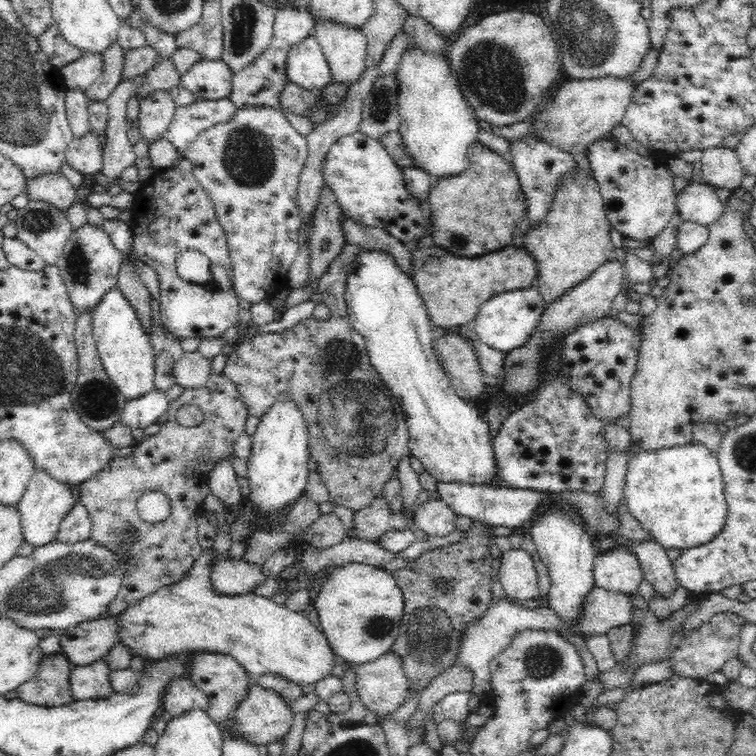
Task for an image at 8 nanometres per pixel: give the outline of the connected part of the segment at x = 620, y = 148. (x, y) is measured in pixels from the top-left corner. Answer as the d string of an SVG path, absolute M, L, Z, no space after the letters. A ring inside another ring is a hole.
M600 139L587 146L587 159L594 169L606 207L606 216L624 238L650 240L656 236L678 212L678 190L674 186L674 173L668 164L659 164L653 156L630 150L614 139Z

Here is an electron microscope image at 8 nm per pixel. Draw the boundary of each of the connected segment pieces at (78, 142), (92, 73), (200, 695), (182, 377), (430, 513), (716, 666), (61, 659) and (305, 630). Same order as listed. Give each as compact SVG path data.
M90 129L83 137L74 138L66 148L66 162L71 168L83 174L94 174L103 166L105 137Z
M88 53L84 58L61 66L59 71L68 88L86 91L101 73L101 55Z
M174 677L170 679L163 690L162 709L176 716L192 707L207 707L207 696L189 679L189 677Z
M197 351L184 353L174 368L176 383L183 388L206 386L212 375L211 361Z
M430 499L417 506L414 523L426 532L427 536L446 536L456 530L458 513L442 499Z
M690 593L685 605L678 610L670 611L661 619L650 608L644 610L634 606L629 622L633 627L631 647L626 658L621 660L621 664L616 665L619 665L622 672L626 672L626 670L640 670L644 664L650 662L667 660L674 674L699 680L703 680L709 672L722 670L730 657L738 655L740 630L747 622L736 611L720 611L686 633L684 631L686 618L698 610L702 600L708 596L709 593Z
M62 651L45 655L36 674L15 688L17 697L24 702L47 707L72 702L74 695L69 678L73 666Z
M202 548L188 578L160 588L158 592L142 598L140 602L132 604L128 610L120 614L119 642L130 645L132 656L140 654L144 658L162 660L170 654L182 656L188 652L198 653L200 650L208 650L233 656L253 679L261 674L272 672L302 686L312 684L330 674L331 666L336 663L328 639L310 623L303 613L294 612L285 605L277 605L270 598L256 596L251 592L227 595L216 591L212 585L209 561L208 549Z

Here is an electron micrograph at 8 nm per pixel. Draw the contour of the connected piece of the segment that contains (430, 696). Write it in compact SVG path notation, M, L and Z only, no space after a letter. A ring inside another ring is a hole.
M456 666L441 672L436 678L429 682L428 688L424 688L418 705L405 722L406 730L416 730L424 727L425 713L444 696L451 692L466 692L473 690L473 675L467 668Z

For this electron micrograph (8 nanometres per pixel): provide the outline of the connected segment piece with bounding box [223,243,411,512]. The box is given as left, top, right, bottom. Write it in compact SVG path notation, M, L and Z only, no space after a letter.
M355 244L342 245L341 251L317 282L324 303L332 311L329 320L308 318L281 334L257 333L252 338L241 338L230 347L223 371L236 383L250 415L260 418L276 399L282 397L292 397L298 403L309 427L311 458L318 464L317 472L327 486L330 500L354 512L369 505L377 494L382 493L398 462L411 456L409 429L400 401L370 365L364 338L350 325L344 295L345 282L347 272L353 267L351 260L360 249L362 247Z

